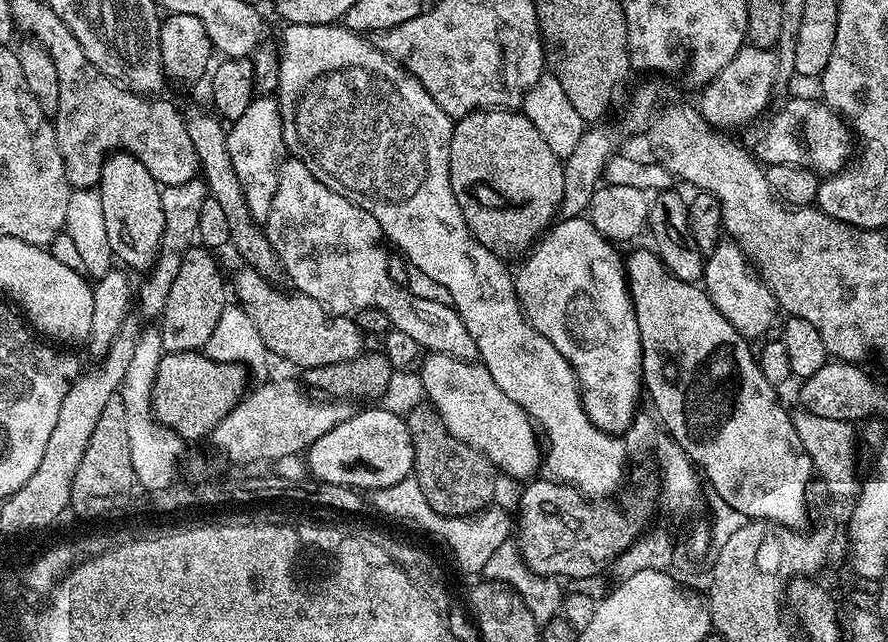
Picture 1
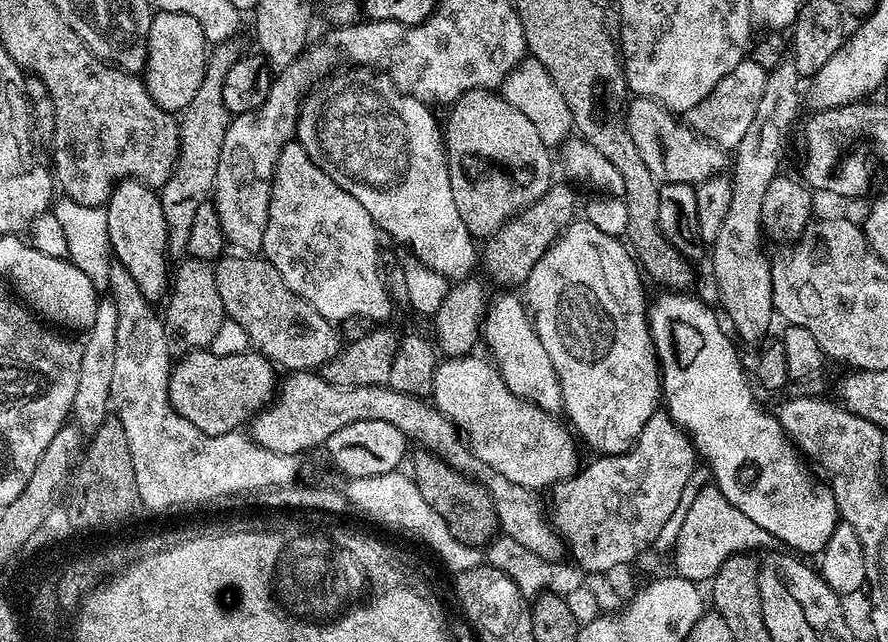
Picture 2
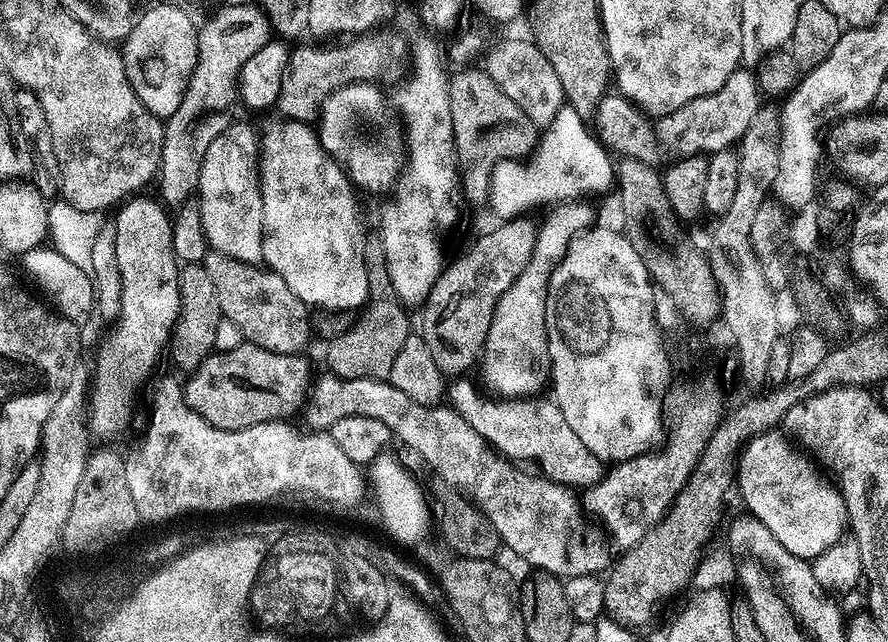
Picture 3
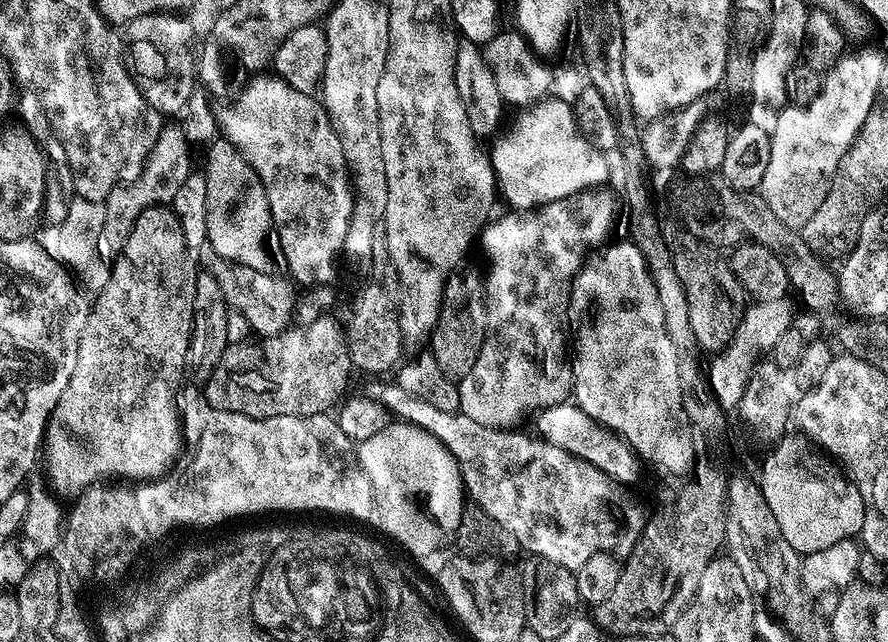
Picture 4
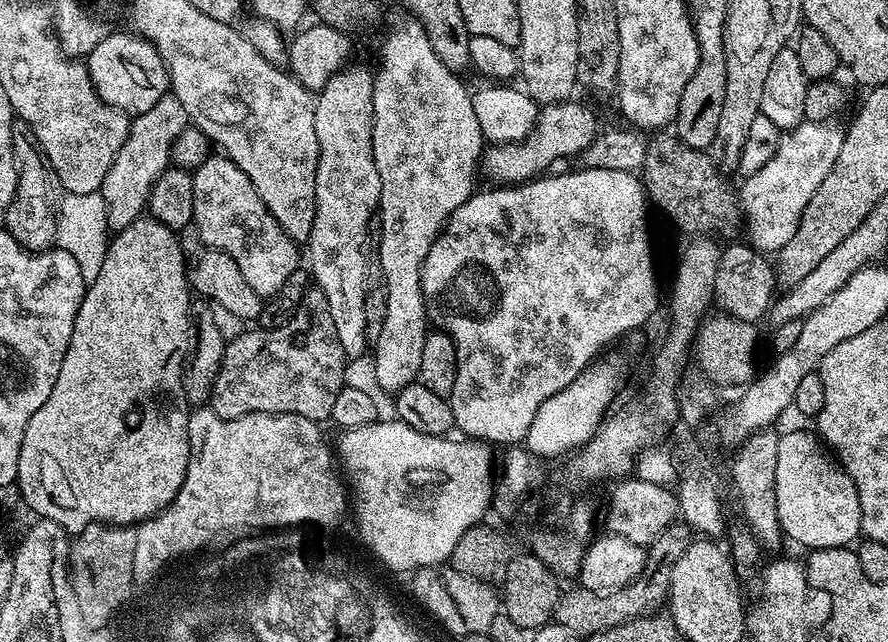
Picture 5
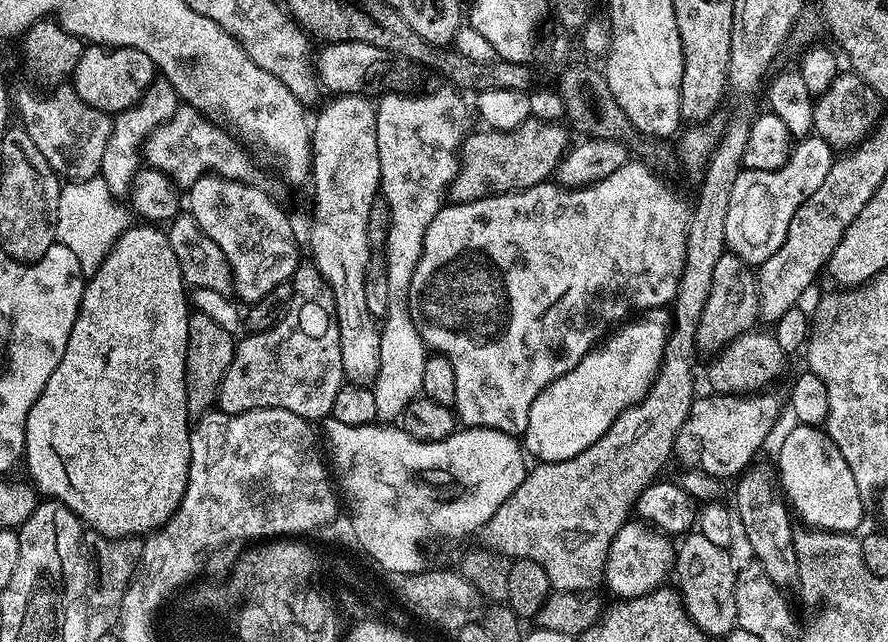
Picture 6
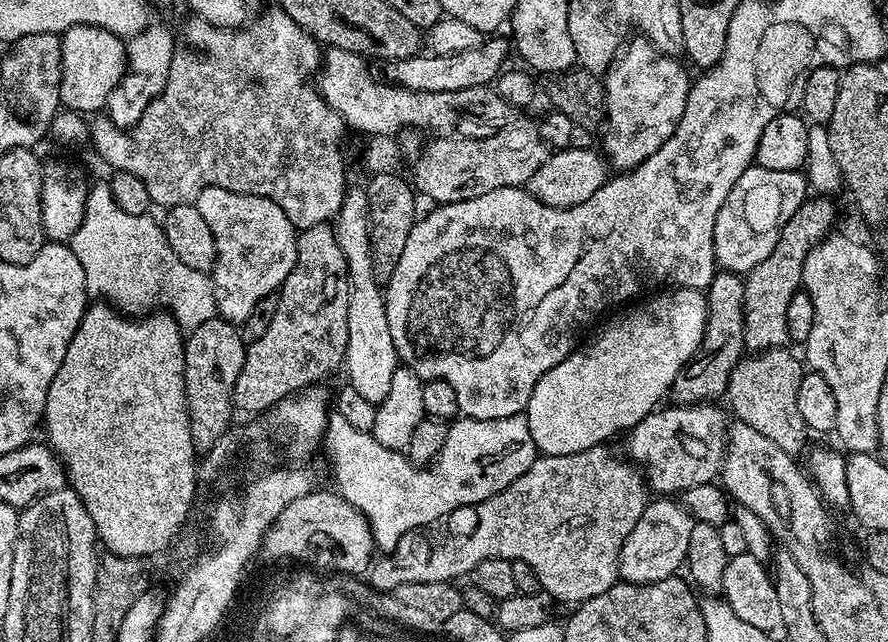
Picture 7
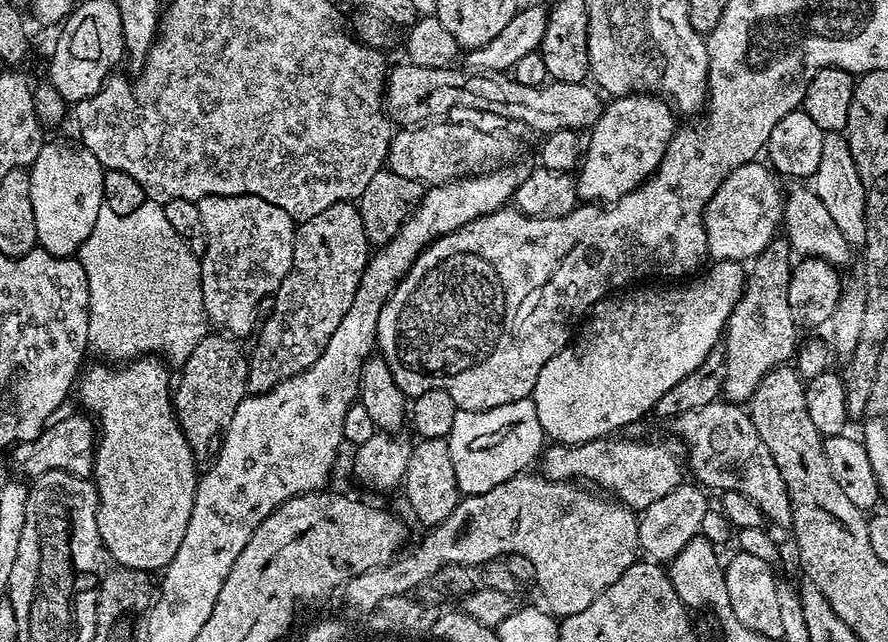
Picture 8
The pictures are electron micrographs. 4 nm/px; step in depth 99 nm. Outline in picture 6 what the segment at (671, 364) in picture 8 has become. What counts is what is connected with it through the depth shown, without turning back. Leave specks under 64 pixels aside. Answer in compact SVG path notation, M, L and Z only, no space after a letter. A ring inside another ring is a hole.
M660 314L645 316L648 316L645 320L636 320L633 324L625 323L617 327L607 339L597 343L591 352L587 352L582 362L574 366L574 370L550 382L550 386L546 386L546 390L542 390L538 398L534 398L534 406L530 406L530 422L522 437L522 447L529 457L537 456L535 458L537 461L549 464L562 462L566 458L574 458L574 454L582 454L586 446L594 446L594 442L598 442L598 438L602 438L606 430L610 430L610 426L630 405L637 404L651 390L652 383L660 373L670 324L669 321L668 323L664 321Z

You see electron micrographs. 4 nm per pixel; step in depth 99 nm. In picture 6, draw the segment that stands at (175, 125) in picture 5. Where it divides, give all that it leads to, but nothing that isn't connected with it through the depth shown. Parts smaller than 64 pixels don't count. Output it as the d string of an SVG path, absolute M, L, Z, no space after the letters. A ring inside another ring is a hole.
M157 75L136 104L115 113L110 142L106 142L106 163L100 170L100 176L110 186L113 196L127 197L131 180L142 164L144 141L156 127L169 120L181 104L174 86L170 86L165 76Z

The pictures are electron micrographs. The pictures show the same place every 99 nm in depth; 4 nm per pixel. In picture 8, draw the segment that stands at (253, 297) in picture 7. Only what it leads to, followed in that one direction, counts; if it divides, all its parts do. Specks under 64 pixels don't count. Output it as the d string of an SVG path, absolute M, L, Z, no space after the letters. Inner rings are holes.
M260 196L204 197L198 202L198 214L202 214L204 231L204 251L199 257L204 314L215 327L216 324L220 327L217 329L221 333L229 337L251 337L258 324L255 316L260 303L275 293L282 278L286 278L292 268L296 224L286 210L274 206L274 202L266 202Z

